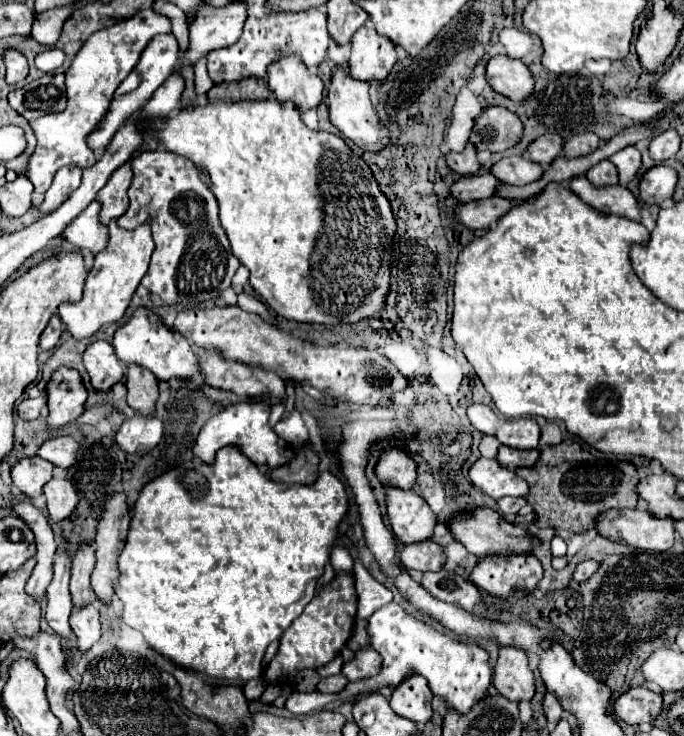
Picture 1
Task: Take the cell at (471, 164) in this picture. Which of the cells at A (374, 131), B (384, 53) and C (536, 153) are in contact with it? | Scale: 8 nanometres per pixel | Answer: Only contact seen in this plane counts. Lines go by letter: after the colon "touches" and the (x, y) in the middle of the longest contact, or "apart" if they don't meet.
A: apart
B: apart
C: apart

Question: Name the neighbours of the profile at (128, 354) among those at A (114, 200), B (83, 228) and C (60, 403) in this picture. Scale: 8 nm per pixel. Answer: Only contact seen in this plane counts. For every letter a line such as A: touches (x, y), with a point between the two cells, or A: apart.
A: apart
B: apart
C: apart

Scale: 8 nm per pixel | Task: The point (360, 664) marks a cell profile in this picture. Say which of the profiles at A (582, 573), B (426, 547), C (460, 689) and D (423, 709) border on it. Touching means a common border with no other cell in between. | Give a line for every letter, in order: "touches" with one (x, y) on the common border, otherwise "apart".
A: apart
B: apart
C: touches (379, 670)
D: apart

